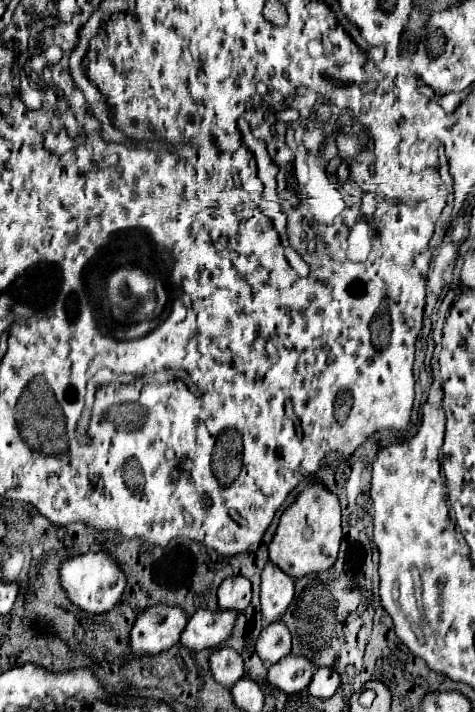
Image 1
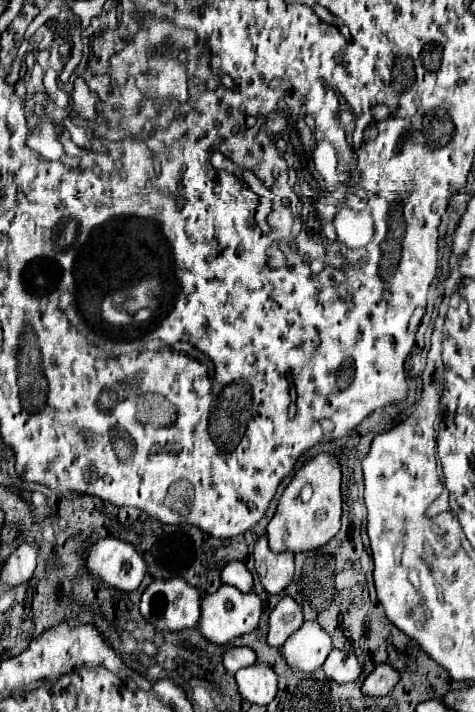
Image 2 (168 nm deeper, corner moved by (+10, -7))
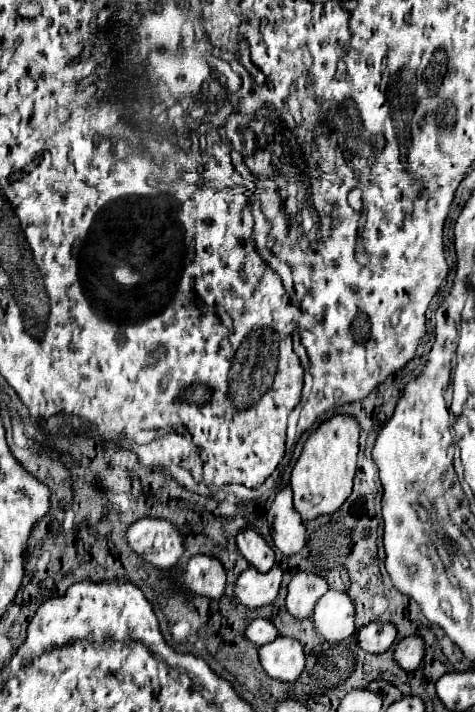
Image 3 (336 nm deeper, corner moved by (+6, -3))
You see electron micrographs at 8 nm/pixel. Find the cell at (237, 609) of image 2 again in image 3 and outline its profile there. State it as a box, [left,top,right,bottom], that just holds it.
[228,567,282,609]

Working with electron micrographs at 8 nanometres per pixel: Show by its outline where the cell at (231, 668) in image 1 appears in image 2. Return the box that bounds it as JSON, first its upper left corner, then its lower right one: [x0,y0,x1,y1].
[224,647,256,675]

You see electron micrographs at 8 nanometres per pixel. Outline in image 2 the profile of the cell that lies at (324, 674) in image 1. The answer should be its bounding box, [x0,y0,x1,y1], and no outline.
[322,649,364,683]

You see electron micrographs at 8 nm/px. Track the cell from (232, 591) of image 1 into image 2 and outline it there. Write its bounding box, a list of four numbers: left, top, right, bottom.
[222,561,254,593]

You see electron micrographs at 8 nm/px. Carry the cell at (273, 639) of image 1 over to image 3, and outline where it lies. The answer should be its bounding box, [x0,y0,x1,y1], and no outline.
[286,573,328,621]

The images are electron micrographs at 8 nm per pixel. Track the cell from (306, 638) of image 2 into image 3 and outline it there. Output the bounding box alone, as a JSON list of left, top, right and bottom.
[310,591,354,643]

